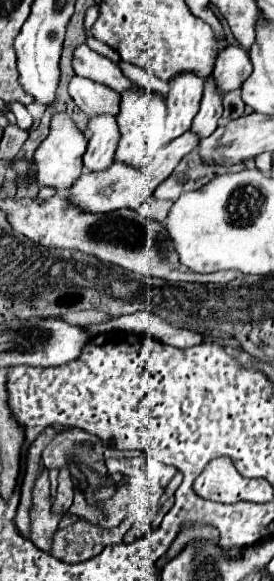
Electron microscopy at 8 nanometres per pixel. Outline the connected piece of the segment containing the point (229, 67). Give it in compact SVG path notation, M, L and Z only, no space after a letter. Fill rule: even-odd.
M230 43L216 57L214 77L216 77L218 89L222 93L238 89L242 85L242 81L250 75L250 71L252 71L252 67L250 67L248 51L236 43Z

